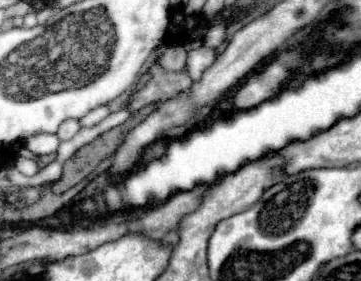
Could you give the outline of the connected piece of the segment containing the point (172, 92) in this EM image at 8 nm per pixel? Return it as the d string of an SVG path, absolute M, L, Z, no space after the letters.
M157 64L149 68L153 78L147 82L143 90L137 92L137 96L129 102L127 108L139 110L147 104L163 104L167 100L179 98L181 94L187 94L191 90L191 78L185 72L163 72Z

